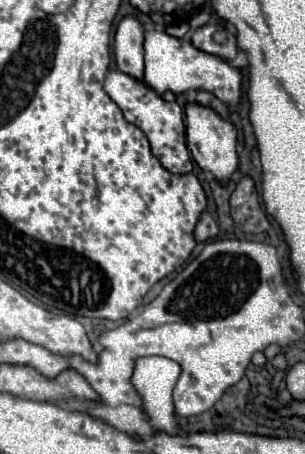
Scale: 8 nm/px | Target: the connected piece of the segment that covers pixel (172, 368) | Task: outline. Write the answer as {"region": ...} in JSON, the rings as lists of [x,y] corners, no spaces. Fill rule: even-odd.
{"region":[[[145,356],[145,358],[137,358],[135,360],[135,368],[133,368],[133,376],[131,376],[131,384],[137,390],[137,394],[143,400],[143,414],[147,416],[147,422],[153,426],[153,430],[157,432],[167,432],[167,434],[177,434],[179,426],[175,420],[175,406],[173,406],[173,386],[177,382],[181,374],[181,366],[169,358],[163,356]]]}

